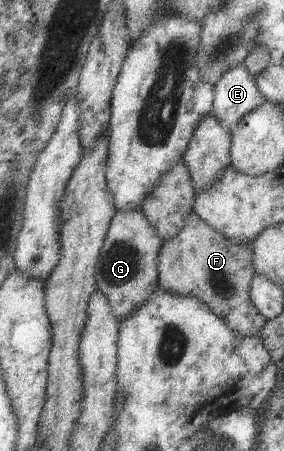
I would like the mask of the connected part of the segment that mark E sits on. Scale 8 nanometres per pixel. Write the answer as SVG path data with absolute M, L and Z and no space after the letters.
M243 63L228 71L215 86L212 114L232 132L246 116L263 106L265 98L257 78Z

